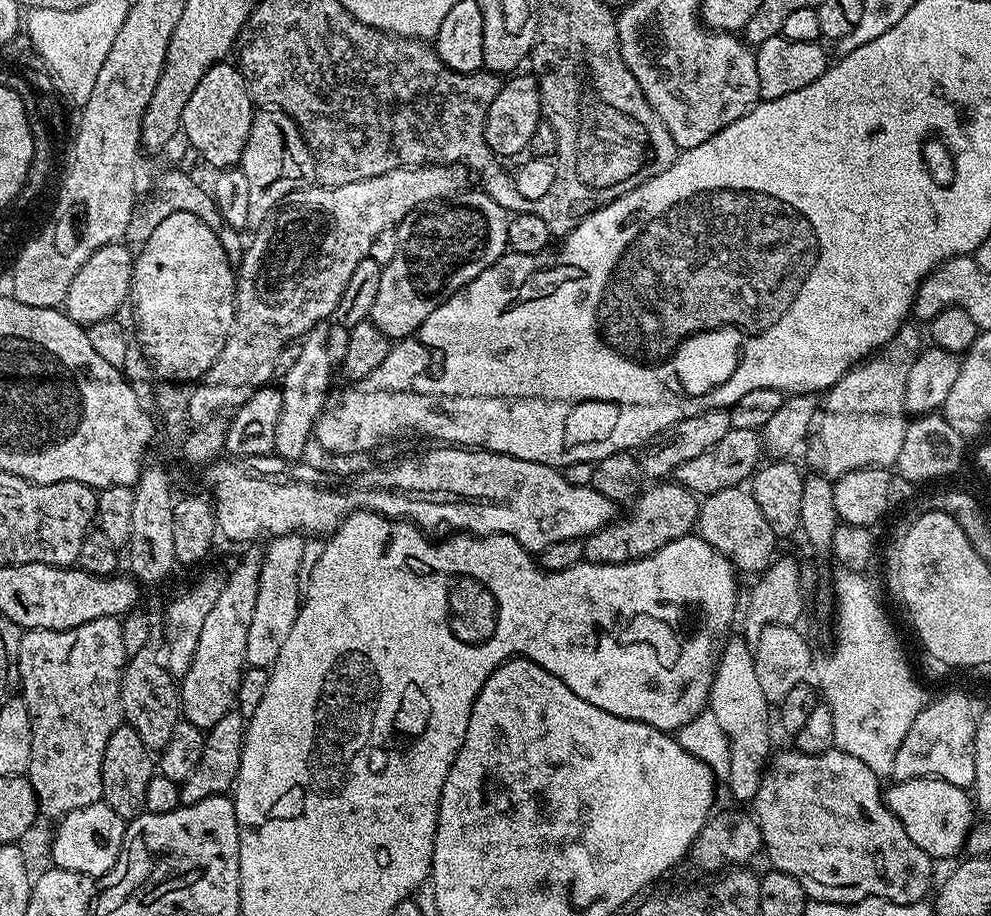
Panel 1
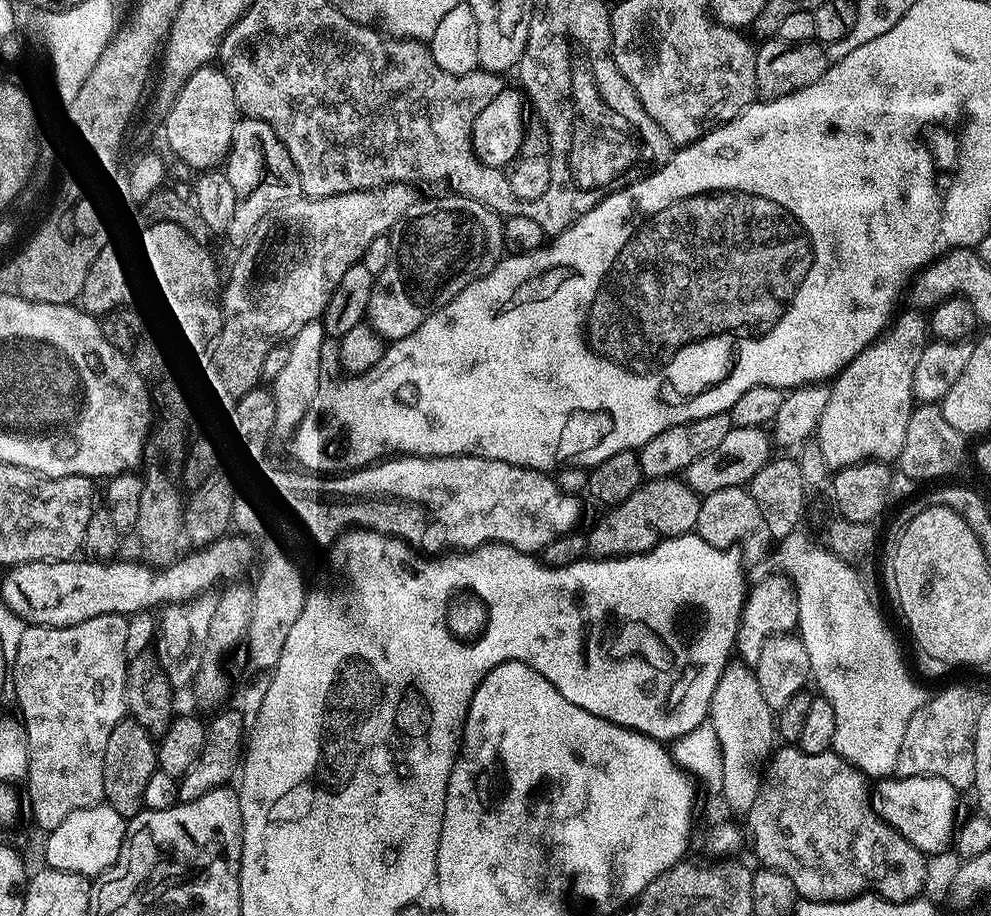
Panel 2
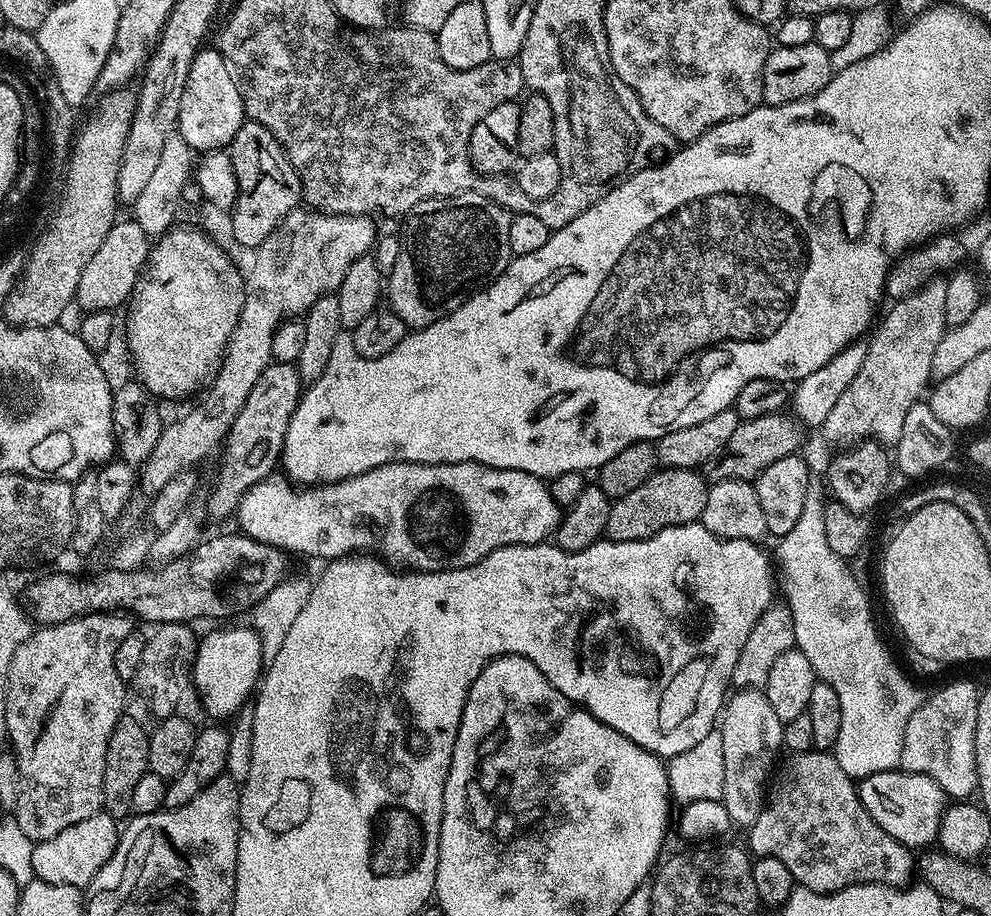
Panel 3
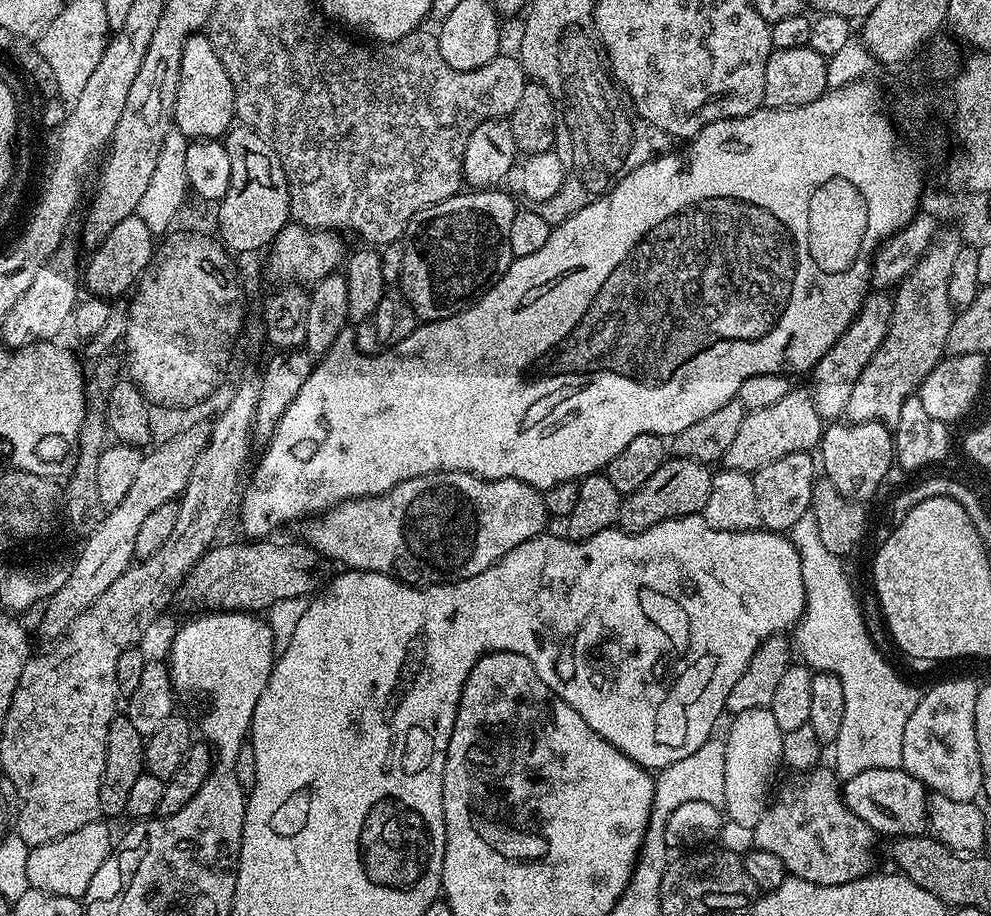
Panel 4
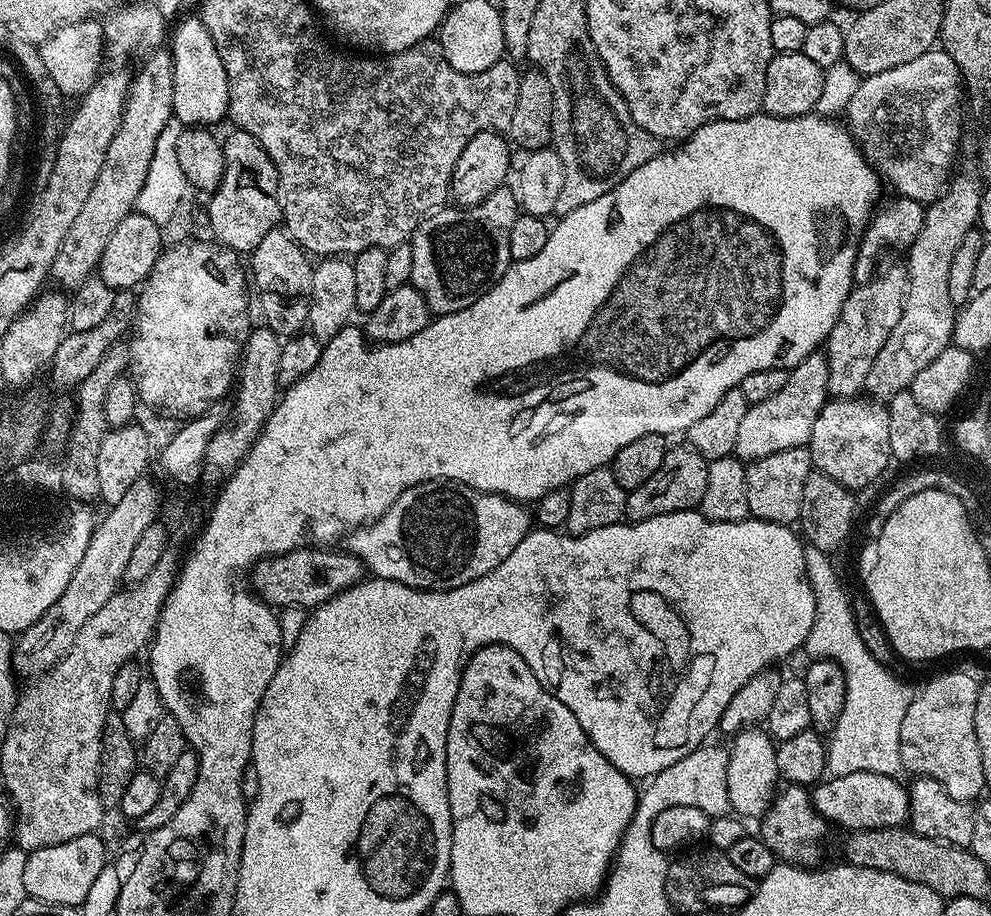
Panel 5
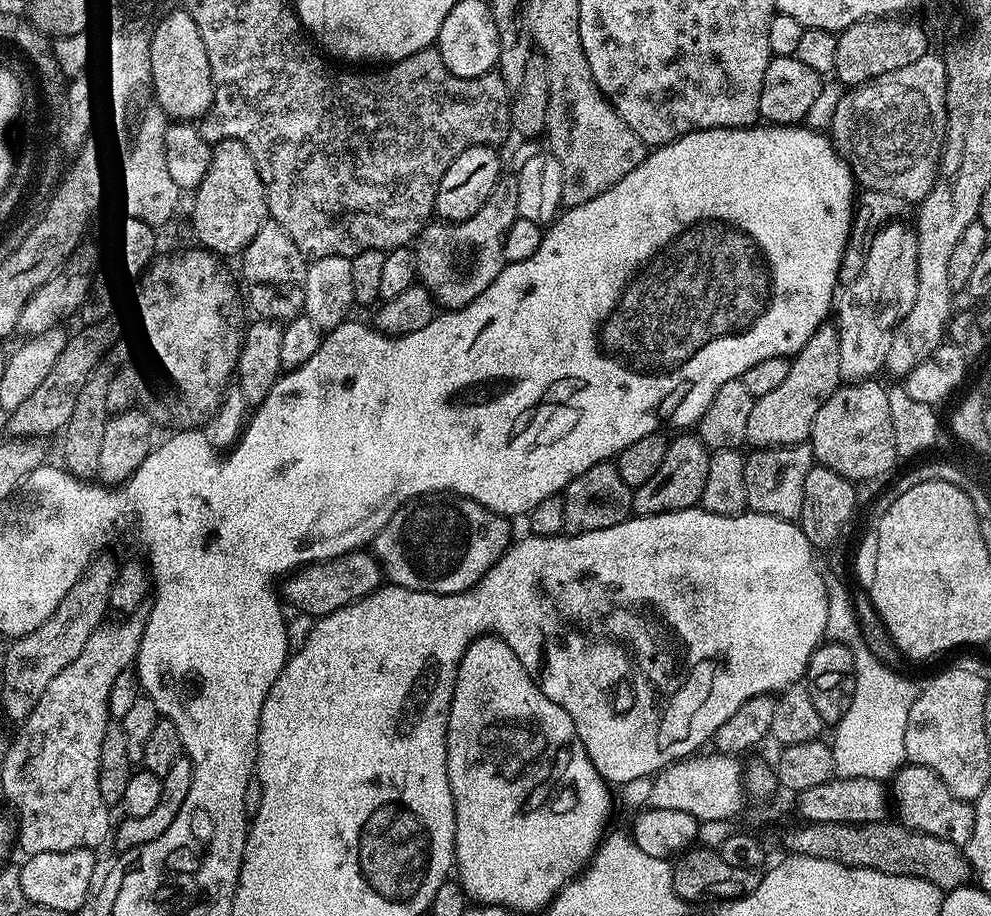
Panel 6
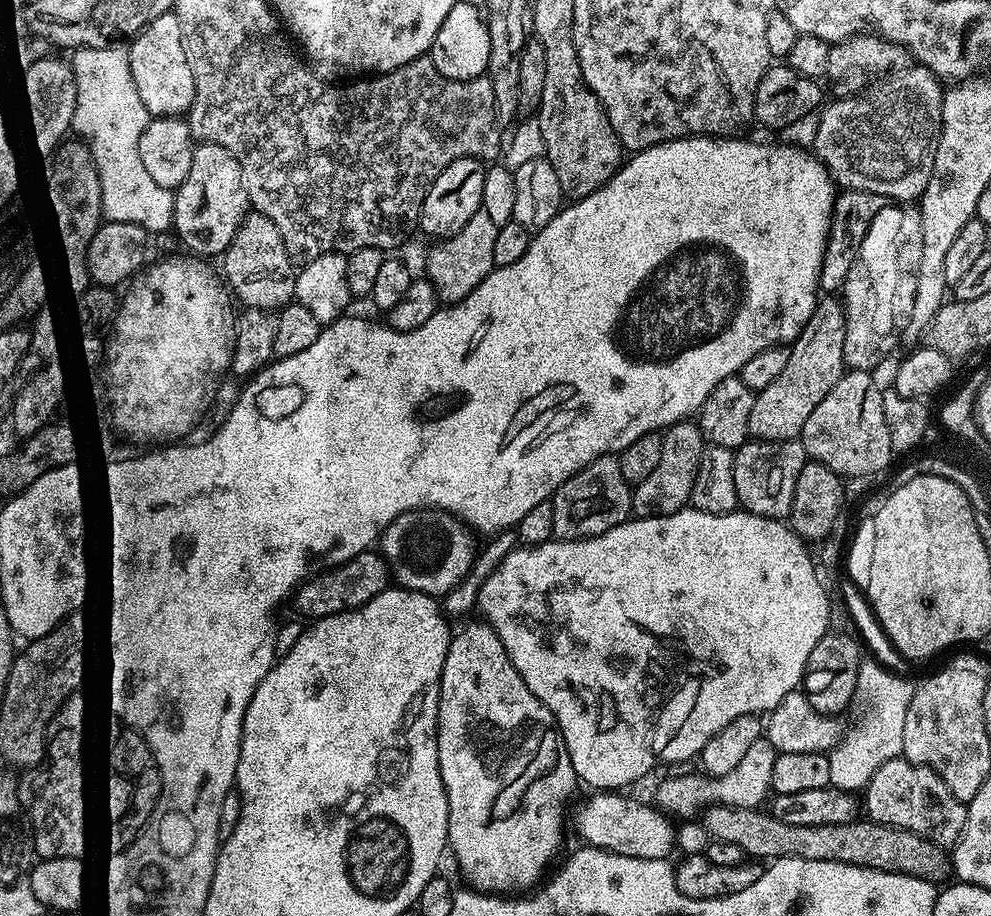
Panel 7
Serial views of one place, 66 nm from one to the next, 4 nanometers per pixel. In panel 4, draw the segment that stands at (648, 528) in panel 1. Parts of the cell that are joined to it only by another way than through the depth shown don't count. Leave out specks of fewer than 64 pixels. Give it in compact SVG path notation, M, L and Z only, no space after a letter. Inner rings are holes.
M673 455L665 459L654 478L649 478L638 490L627 493L620 502L619 527L626 532L641 532L658 522L666 522L683 516L694 516L703 513L706 498L710 498L713 469L696 460Z

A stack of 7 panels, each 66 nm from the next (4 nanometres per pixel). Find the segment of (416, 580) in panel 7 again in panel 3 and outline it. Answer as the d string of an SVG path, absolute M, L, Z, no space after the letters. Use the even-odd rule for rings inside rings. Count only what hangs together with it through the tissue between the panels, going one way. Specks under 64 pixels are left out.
M393 462L384 464L361 476L353 476L350 480L339 480L333 484L319 486L300 486L300 496L292 500L292 488L284 488L285 477L280 474L273 475L260 484L248 489L248 529L243 535L254 538L258 542L266 542L275 548L283 548L285 553L297 552L300 556L313 556L319 562L338 560L342 556L356 554L375 554L393 566L404 570L418 572L445 572L455 568L474 566L482 558L486 558L494 550L510 548L513 546L527 546L547 541L555 533L562 519L562 508L551 497L549 485L534 474L526 474L522 470L502 470L501 468L488 468L485 464L474 462L458 462L457 464L406 464Z

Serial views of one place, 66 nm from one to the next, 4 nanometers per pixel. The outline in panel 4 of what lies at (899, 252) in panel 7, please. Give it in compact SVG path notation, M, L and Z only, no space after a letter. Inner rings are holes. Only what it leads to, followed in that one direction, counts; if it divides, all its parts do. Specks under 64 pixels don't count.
M884 290L873 291L864 297L864 304L848 329L837 338L834 346L830 346L830 350L826 350L826 354L822 354L810 373L812 401L821 421L832 422L844 416L846 402L850 402L850 393L854 391L854 382L858 382L858 377L862 375L862 370L866 370L870 358L874 358L878 346L882 346L891 317L892 296Z

